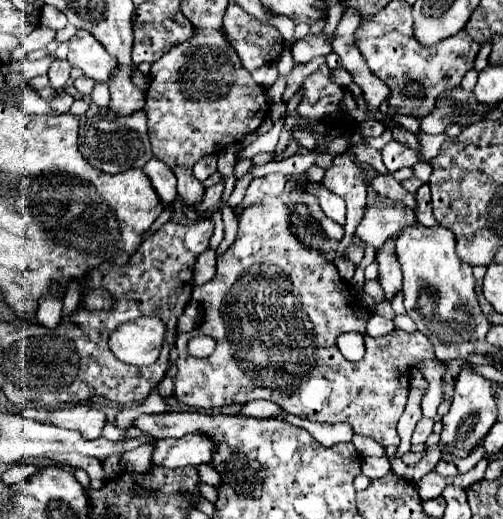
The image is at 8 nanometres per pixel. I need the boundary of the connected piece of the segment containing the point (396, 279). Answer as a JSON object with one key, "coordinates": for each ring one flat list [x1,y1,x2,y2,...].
{"coordinates":[[385,244,385,248,381,248,375,256,379,262,379,284,385,292,385,302,391,302,401,290,401,268,397,268,397,258,389,244]]}

